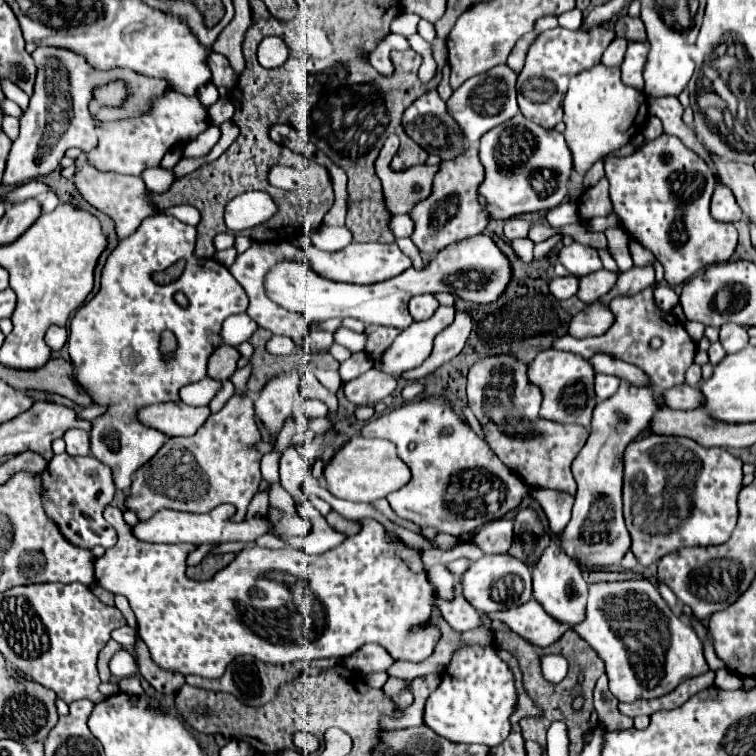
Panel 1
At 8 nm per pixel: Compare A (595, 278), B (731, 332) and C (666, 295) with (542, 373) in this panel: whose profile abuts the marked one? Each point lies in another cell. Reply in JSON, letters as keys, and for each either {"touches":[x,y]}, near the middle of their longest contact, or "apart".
{"A":"apart","B":"apart","C":"apart"}

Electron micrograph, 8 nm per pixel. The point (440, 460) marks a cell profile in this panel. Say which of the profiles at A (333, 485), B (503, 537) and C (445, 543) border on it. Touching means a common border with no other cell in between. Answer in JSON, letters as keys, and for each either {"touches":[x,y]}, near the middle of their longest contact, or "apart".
{"A":{"touches":[397,457]},"B":{"touches":[489,522]},"C":{"touches":[451,534]}}

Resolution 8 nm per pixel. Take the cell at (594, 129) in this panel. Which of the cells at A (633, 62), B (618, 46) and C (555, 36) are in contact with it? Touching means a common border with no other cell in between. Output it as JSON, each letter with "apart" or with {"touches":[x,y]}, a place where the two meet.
{"A":{"touches":[625,84]},"B":{"touches":[608,65]},"C":{"touches":[568,85]}}

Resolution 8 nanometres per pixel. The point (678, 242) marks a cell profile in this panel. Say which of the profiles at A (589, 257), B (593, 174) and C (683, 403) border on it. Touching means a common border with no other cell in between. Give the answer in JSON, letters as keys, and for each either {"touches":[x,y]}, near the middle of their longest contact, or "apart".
{"A":"apart","B":{"touches":[604,169]},"C":"apart"}

